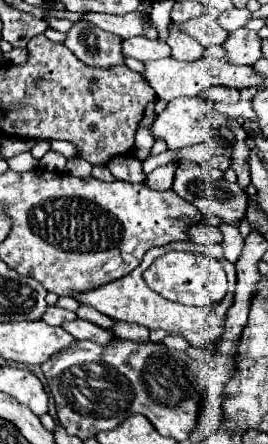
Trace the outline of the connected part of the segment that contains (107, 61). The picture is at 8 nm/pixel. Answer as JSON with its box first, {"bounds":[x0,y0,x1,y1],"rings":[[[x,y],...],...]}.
{"bounds":[65,20,125,70],"rings":[[[87,20],[73,22],[71,30],[65,36],[65,46],[87,66],[107,70],[125,64],[125,56],[121,52],[121,38],[101,30]]]}

